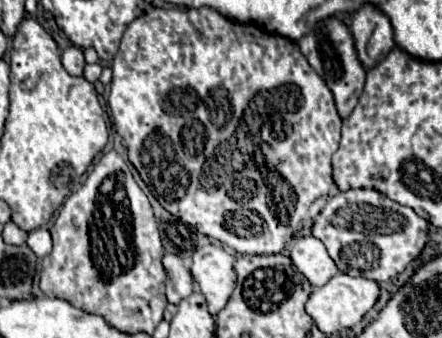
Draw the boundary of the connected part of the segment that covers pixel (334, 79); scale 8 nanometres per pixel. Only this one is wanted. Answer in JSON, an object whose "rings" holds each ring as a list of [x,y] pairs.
{"rings":[[[326,17],[322,21],[318,21],[296,43],[300,47],[300,53],[312,65],[312,69],[320,77],[324,77],[326,85],[334,93],[334,101],[336,101],[336,109],[340,113],[340,117],[342,119],[348,117],[352,113],[352,109],[356,107],[358,97],[364,89],[364,81],[366,81],[366,69],[358,59],[358,53],[356,53],[356,47],[354,47],[354,37],[352,37],[348,25],[342,23],[338,17]]]}

